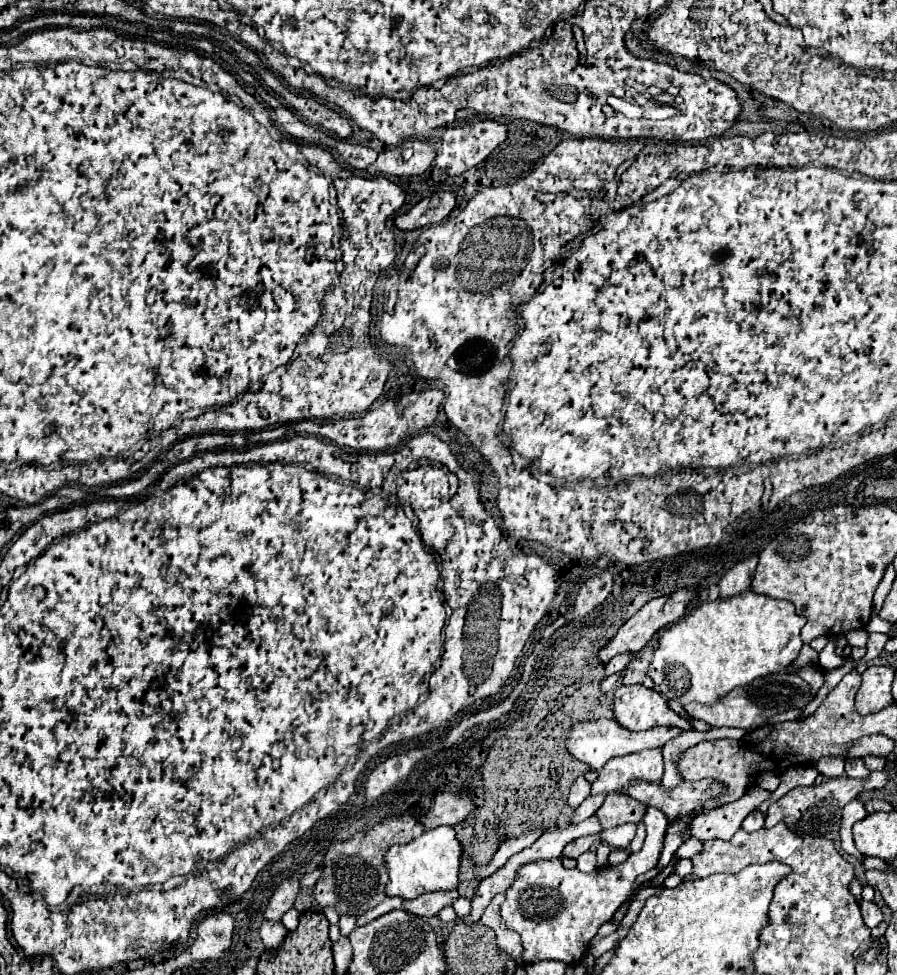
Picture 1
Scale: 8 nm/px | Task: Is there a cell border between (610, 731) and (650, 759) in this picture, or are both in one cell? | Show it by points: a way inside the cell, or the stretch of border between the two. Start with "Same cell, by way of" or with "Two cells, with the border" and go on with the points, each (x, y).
Two cells, with the border (599, 771), (612, 758), (641, 752), (642, 750), (662, 749)

